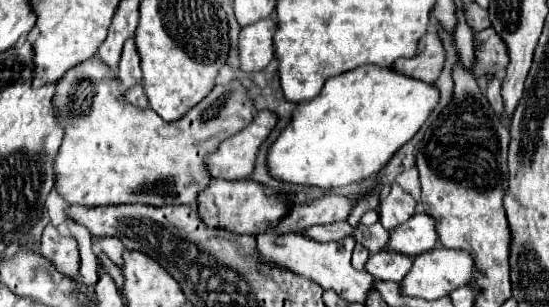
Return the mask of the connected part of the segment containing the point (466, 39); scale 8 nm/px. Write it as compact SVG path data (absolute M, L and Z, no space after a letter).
M463 21L463 23L457 25L455 35L457 35L457 51L459 51L461 59L463 59L463 65L471 71L471 61L473 61L473 53L475 53L473 51L473 31Z

